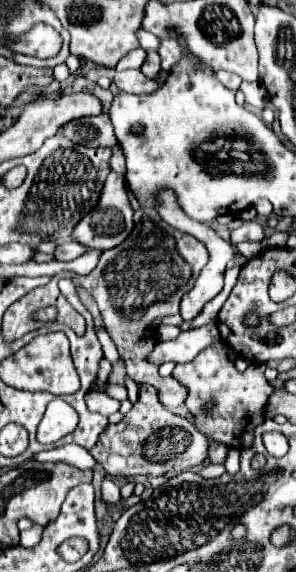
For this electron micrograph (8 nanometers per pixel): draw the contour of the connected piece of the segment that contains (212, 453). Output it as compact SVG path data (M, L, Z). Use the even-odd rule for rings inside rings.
M208 439L208 447L210 447L210 449L208 449L210 461L214 461L214 463L224 463L224 457L226 457L226 445Z

